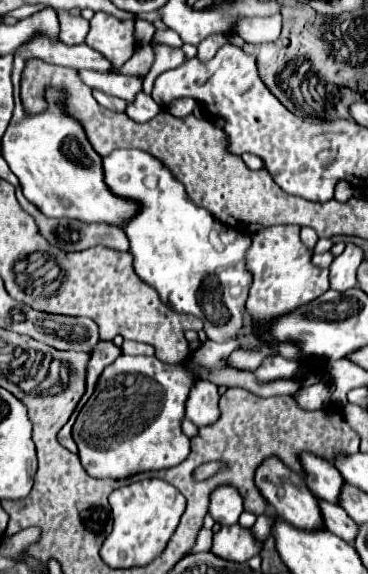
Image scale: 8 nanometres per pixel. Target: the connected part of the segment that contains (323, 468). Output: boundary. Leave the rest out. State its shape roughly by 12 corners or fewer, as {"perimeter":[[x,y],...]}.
{"perimeter":[[302,455],[308,489],[340,501],[344,479],[316,455]]}

